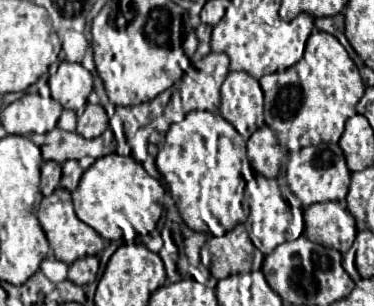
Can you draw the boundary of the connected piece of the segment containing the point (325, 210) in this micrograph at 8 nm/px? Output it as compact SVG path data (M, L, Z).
M346 201L311 204L305 210L305 232L309 240L345 254L355 240L357 228Z

